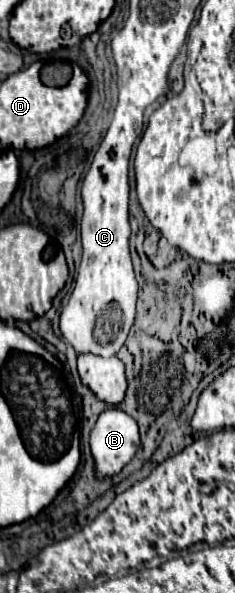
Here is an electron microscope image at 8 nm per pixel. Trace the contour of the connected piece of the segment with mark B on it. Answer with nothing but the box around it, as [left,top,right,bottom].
[91,408,141,480]

